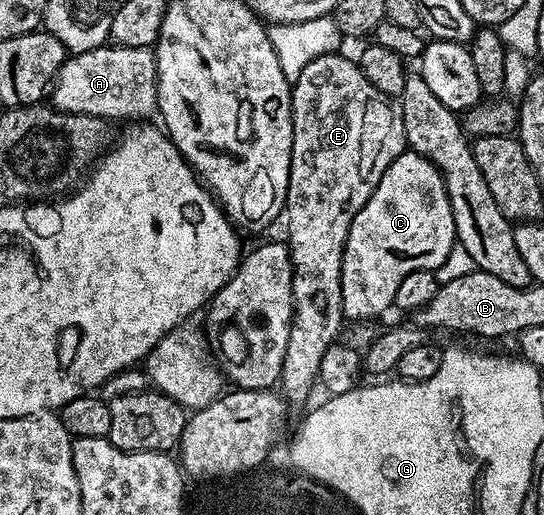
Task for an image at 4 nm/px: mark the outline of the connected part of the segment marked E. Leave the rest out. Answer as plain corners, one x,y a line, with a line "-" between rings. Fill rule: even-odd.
336,52
327,53
326,56
315,58
307,63
303,70
299,71
297,80
292,81
291,95
293,98
293,141
291,142
291,170
289,171
289,181
287,182
287,198
285,199
284,219
289,219
289,237
287,243
289,246
289,257
293,263
293,325
291,326
291,334
287,338
287,354
283,354
283,370
281,371
281,379
279,381
280,395
284,396
290,405
301,404
309,396
313,384
318,383
321,375
321,363
323,363
323,354
327,354
327,350
332,344
338,343
337,335
341,332
341,320
346,319
343,310
343,298
341,297
341,270
343,262
343,250
347,242
347,234
351,230
351,222
355,218
355,214
359,214
359,210
363,210
363,206
367,202
367,198
371,198
371,194
375,190
375,186
379,186
379,178
383,178
383,174
387,170
387,166
391,166
391,162
395,162
395,158
399,158
401,153
406,151
405,131
403,130
403,114
401,113
400,103
394,97
383,94
383,90
375,90
375,86
371,86
371,82
367,82
367,78
363,74
360,63
356,59
348,60
344,54

